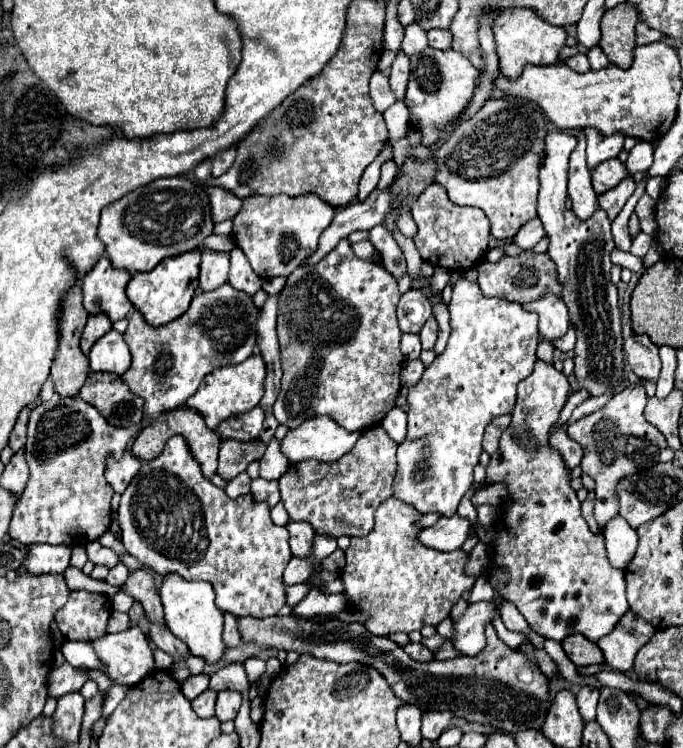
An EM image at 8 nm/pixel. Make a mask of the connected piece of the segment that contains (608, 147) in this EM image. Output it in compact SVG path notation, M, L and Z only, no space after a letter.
M586 128L584 130L586 140L588 140L588 148L586 148L586 158L588 158L588 168L592 170L596 164L600 164L602 160L608 158L616 158L618 152L624 146L624 134L612 134L612 136L602 136L596 128Z

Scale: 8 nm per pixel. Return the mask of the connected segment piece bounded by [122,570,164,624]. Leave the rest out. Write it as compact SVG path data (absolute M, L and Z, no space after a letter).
M144 570L130 572L128 582L122 586L122 590L126 594L130 594L132 598L142 602L142 606L146 610L146 616L148 616L148 622L152 622L152 624L162 624L164 622L160 596L158 596L154 580L148 572L144 572Z

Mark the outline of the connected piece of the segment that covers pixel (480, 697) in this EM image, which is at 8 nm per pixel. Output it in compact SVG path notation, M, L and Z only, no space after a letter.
M240 616L236 618L240 638L246 644L264 644L276 650L310 654L320 660L332 660L338 664L362 662L378 670L392 692L408 704L418 706L422 712L426 710L454 710L456 716L466 718L470 722L480 722L484 726L492 726L502 732L520 732L526 728L540 730L542 720L546 718L548 702L548 680L546 676L522 656L522 652L508 648L498 636L490 623L486 625L486 648L472 658L454 658L446 662L434 660L434 664L418 664L414 662L402 646L386 636L374 636L366 632L366 628L358 622L312 622L306 618L290 616L270 616L270 618L252 618Z

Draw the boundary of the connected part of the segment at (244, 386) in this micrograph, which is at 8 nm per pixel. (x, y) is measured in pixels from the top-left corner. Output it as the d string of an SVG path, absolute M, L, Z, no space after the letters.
M252 354L240 364L230 364L226 368L216 368L216 372L210 372L206 380L202 380L198 392L190 396L190 400L186 400L186 406L198 410L204 416L206 426L216 430L218 424L228 416L244 414L260 402L264 394L264 378L266 378L266 364L260 354Z

